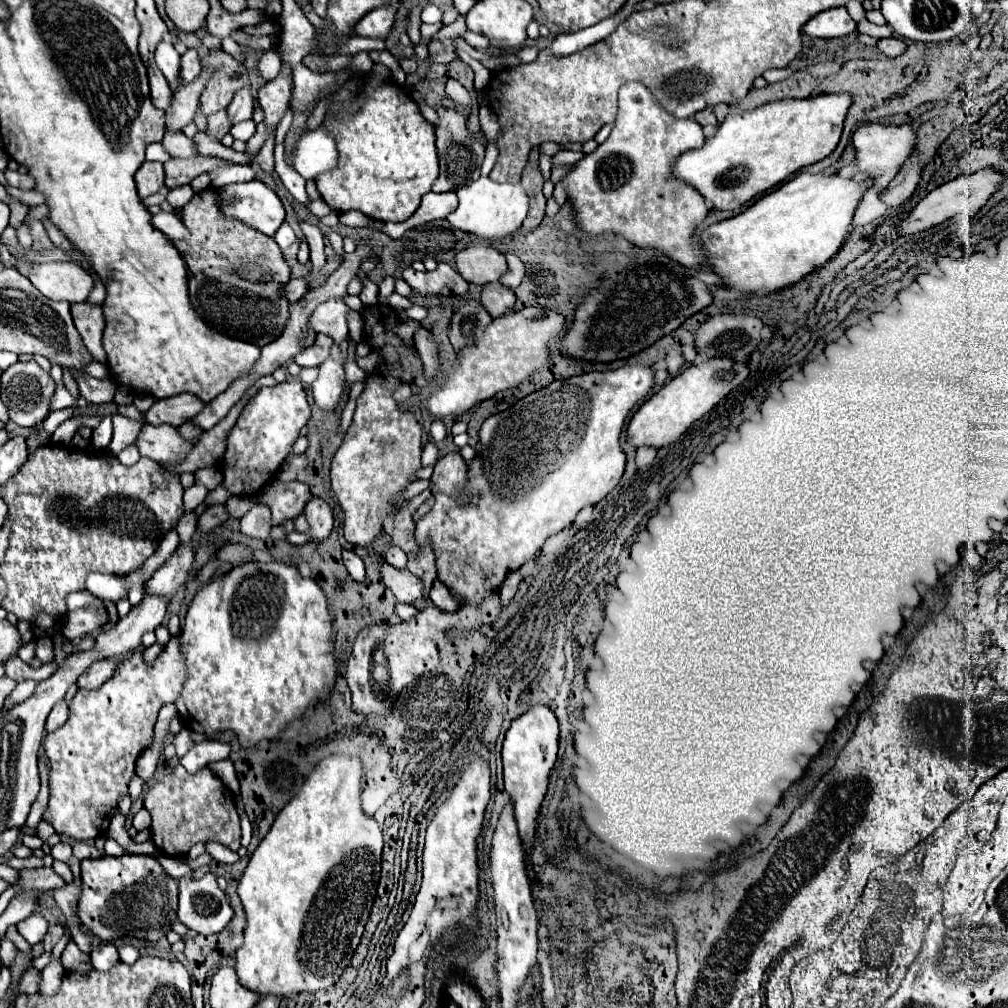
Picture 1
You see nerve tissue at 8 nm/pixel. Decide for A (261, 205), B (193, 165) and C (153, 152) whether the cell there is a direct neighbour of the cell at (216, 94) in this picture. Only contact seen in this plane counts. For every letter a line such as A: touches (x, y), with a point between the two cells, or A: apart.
A: apart
B: apart
C: apart

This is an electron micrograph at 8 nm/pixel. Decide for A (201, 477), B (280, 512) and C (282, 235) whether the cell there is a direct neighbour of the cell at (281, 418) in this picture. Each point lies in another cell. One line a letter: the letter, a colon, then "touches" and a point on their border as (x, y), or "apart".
A: touches (222, 473)
B: touches (264, 486)
C: apart

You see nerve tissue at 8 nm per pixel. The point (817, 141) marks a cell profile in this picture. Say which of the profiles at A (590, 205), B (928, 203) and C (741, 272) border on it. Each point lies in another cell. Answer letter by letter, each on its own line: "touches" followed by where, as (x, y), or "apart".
A: touches (687, 183)
B: apart
C: touches (771, 189)

